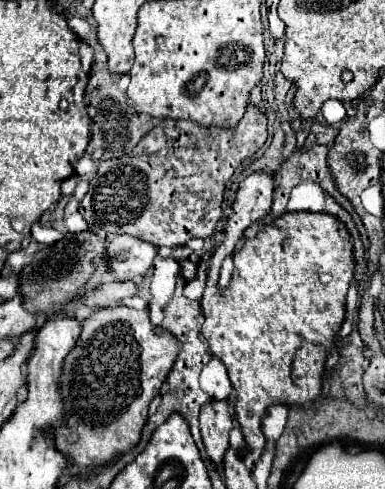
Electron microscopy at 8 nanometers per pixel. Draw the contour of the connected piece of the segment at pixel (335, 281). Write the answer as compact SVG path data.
M285 213L277 217L269 227L247 239L241 249L231 255L235 263L233 277L225 289L217 287L219 261L223 261L223 249L215 249L209 261L207 287L203 291L201 307L205 321L201 327L203 337L209 341L211 355L221 359L227 367L233 389L237 391L233 417L237 419L245 443L251 451L259 451L265 445L261 433L261 419L269 405L303 405L315 401L323 393L325 359L335 347L337 331L345 319L345 297L353 279L353 245L345 223L327 213Z

